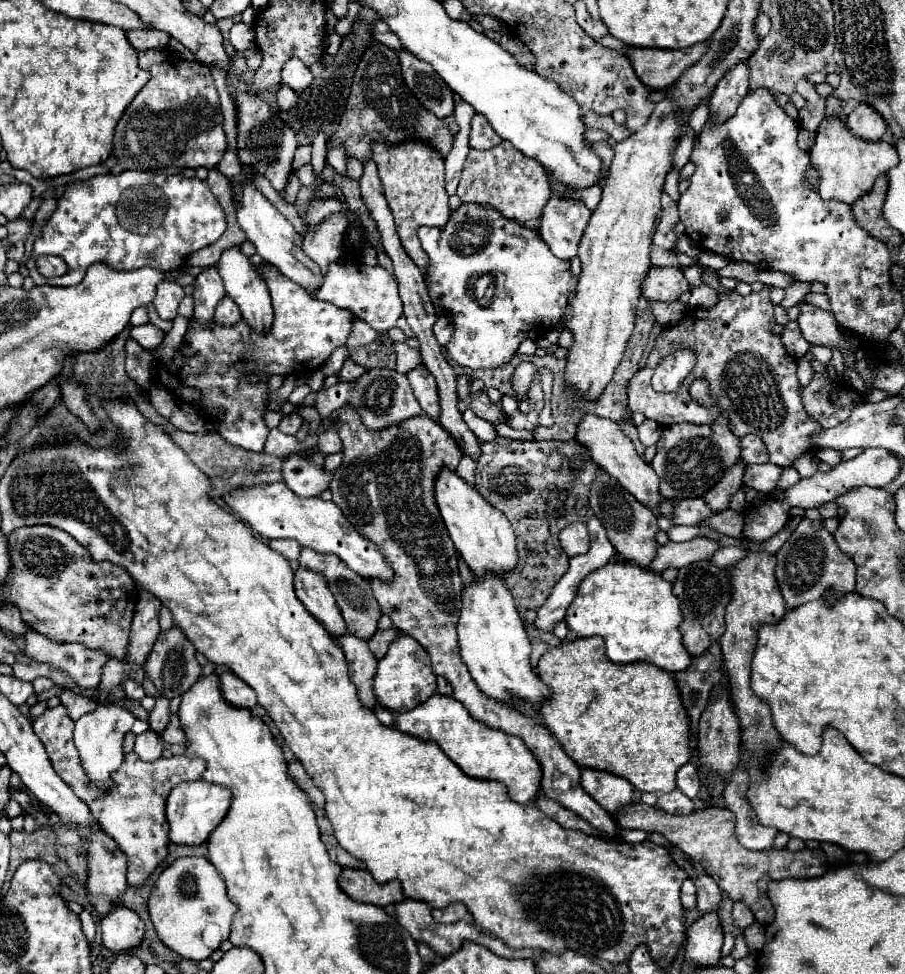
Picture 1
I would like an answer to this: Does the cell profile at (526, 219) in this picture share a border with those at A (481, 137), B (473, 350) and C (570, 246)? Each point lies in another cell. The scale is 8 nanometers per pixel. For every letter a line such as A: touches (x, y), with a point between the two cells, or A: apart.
A: touches (486, 149)
B: touches (501, 215)
C: touches (542, 211)

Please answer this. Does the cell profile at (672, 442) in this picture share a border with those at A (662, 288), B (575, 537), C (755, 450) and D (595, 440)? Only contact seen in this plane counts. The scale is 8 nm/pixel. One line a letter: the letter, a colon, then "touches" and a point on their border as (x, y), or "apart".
A: apart
B: apart
C: touches (740, 449)
D: touches (658, 478)

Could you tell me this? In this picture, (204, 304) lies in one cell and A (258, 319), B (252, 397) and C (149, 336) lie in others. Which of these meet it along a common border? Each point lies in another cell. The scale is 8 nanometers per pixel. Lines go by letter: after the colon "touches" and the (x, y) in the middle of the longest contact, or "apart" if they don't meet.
A: touches (221, 279)
B: touches (200, 323)
C: apart

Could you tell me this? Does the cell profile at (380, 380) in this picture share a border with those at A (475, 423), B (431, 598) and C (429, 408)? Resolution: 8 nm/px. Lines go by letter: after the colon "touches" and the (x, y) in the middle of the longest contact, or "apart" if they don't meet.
A: apart
B: touches (362, 419)
C: touches (414, 394)

